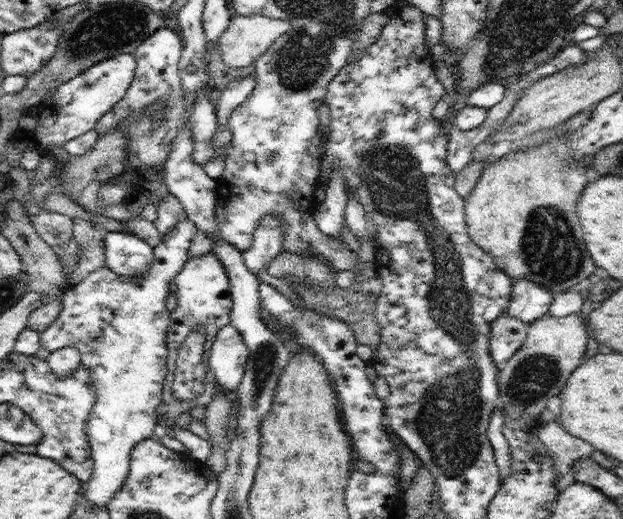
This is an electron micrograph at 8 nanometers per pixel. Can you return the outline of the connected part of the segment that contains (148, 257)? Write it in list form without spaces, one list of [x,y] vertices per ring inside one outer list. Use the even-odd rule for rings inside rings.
[[[112,231],[105,236],[105,266],[125,277],[138,277],[154,262],[153,247],[130,232]]]

